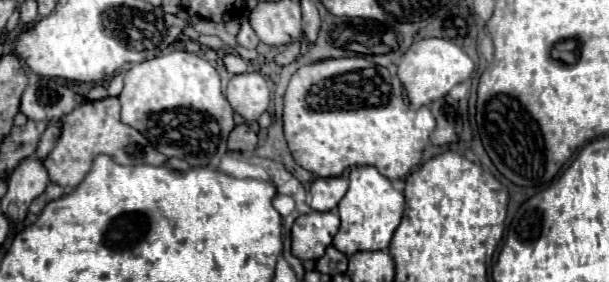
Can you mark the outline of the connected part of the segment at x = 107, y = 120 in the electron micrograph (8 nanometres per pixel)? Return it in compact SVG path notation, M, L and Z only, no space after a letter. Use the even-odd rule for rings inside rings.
M103 98L103 100L87 100L79 104L73 112L67 116L61 116L61 134L57 138L55 148L49 152L45 158L45 168L49 172L49 180L63 186L63 188L75 188L85 174L91 170L93 158L97 154L107 154L111 156L117 164L131 166L131 164L151 164L151 166L163 166L165 156L159 154L145 136L141 136L135 128L123 124L119 120L119 110L121 104L117 98Z

